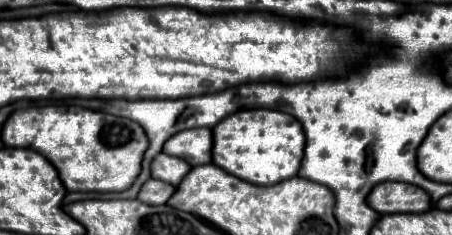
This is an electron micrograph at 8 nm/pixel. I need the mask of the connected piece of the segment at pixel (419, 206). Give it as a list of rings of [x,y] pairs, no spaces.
[[[379,183],[369,193],[369,205],[383,213],[421,213],[431,209],[431,197],[427,191],[411,183]]]

